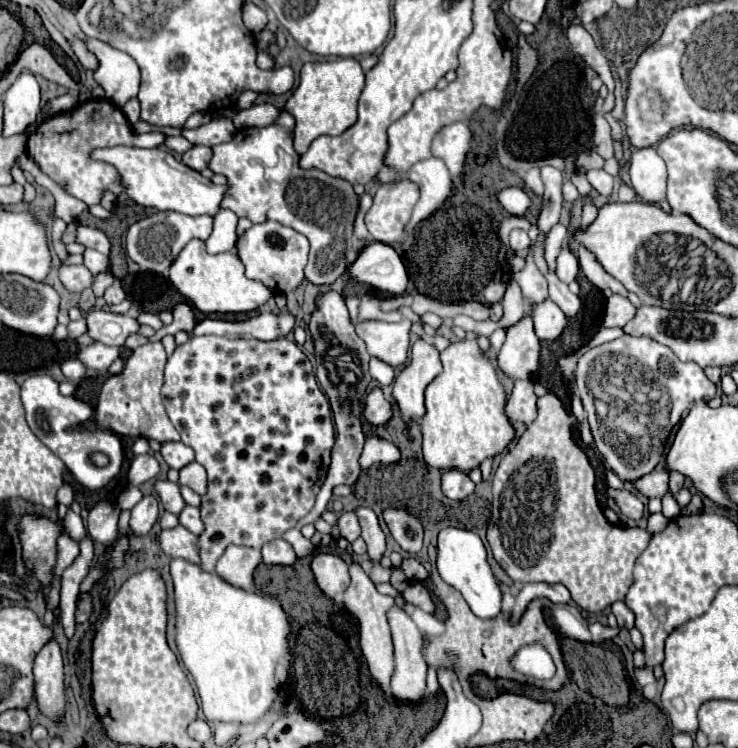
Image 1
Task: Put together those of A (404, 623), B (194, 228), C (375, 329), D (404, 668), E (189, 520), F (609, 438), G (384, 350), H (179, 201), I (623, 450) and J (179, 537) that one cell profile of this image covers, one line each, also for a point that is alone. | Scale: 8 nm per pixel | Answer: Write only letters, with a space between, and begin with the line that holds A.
A D
B
C G
E
F I
H
J

